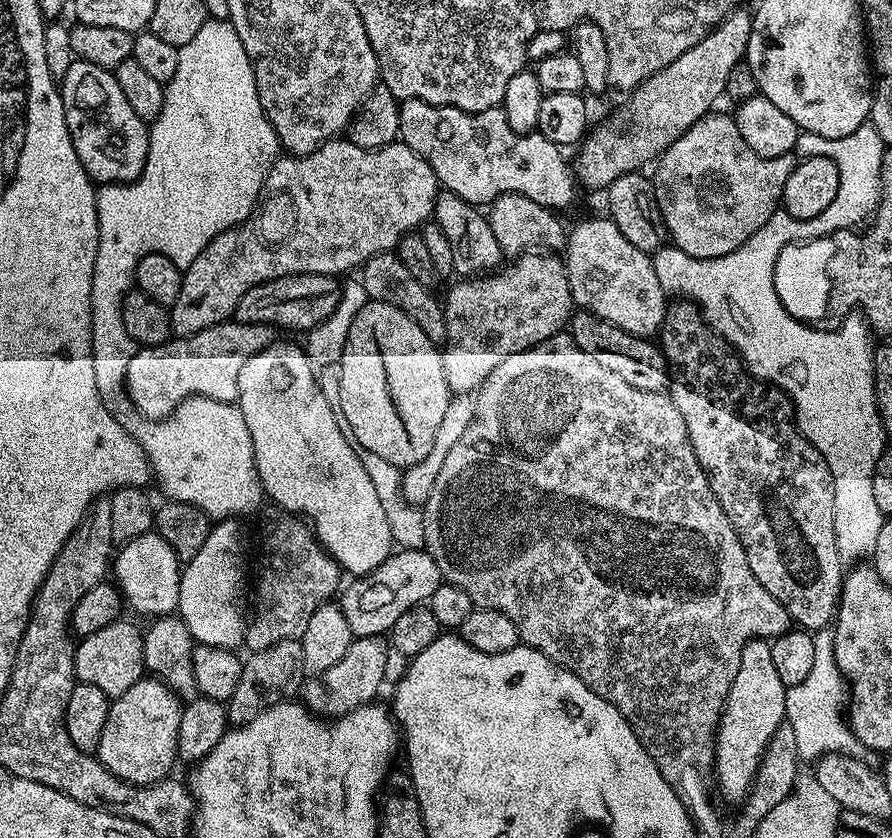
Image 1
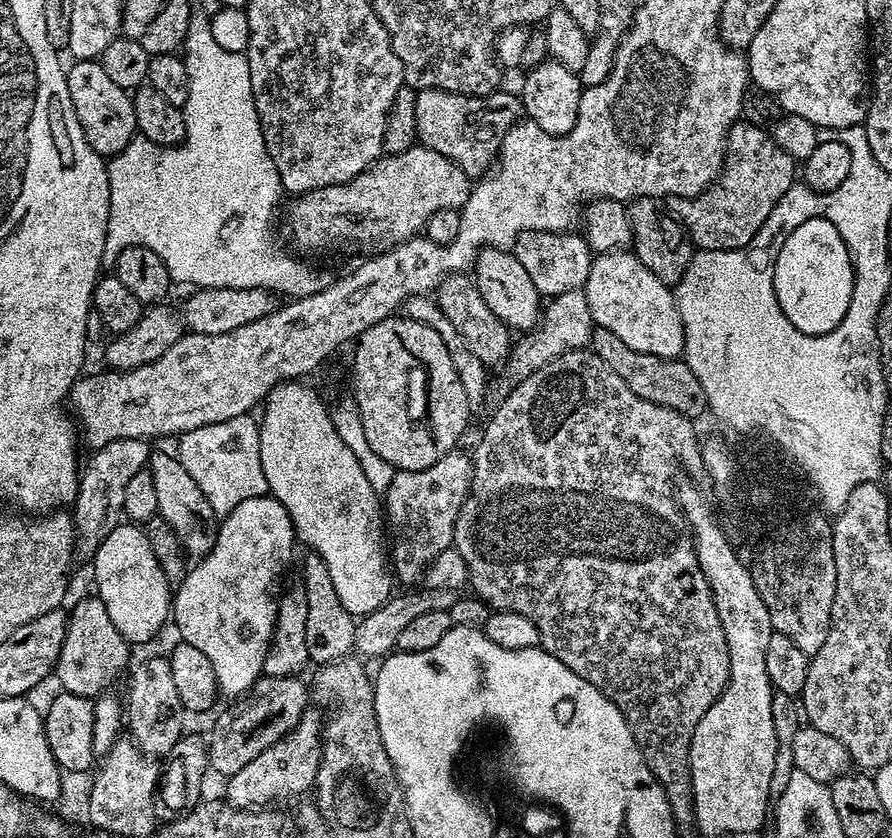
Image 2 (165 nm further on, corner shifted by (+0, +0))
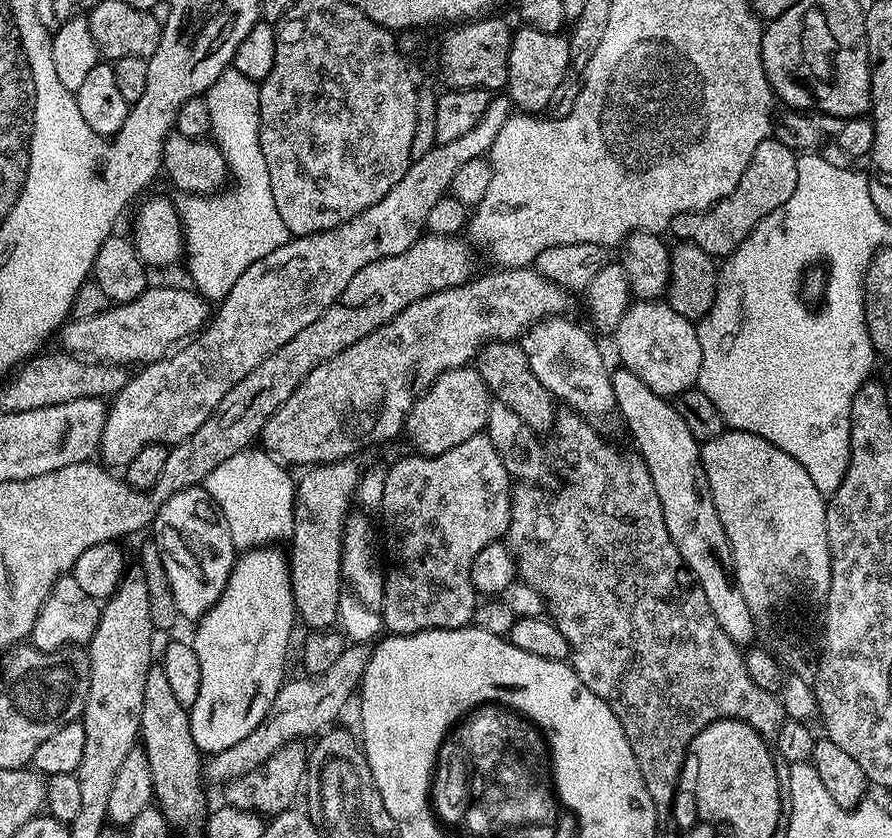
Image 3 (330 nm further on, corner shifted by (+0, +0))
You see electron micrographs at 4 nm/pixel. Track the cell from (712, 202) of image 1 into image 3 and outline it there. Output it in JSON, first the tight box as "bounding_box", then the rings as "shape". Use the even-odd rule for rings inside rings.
{"bounding_box":[670,138,798,258],"shape":[[[774,138],[763,140],[754,150],[754,158],[750,158],[750,166],[746,166],[746,174],[734,186],[734,190],[726,198],[722,198],[712,208],[705,212],[683,212],[672,219],[670,232],[673,232],[680,242],[691,242],[704,251],[707,256],[723,258],[729,256],[737,246],[790,194],[794,194],[794,186],[798,182],[798,166],[796,165],[797,153],[782,146]]]}

